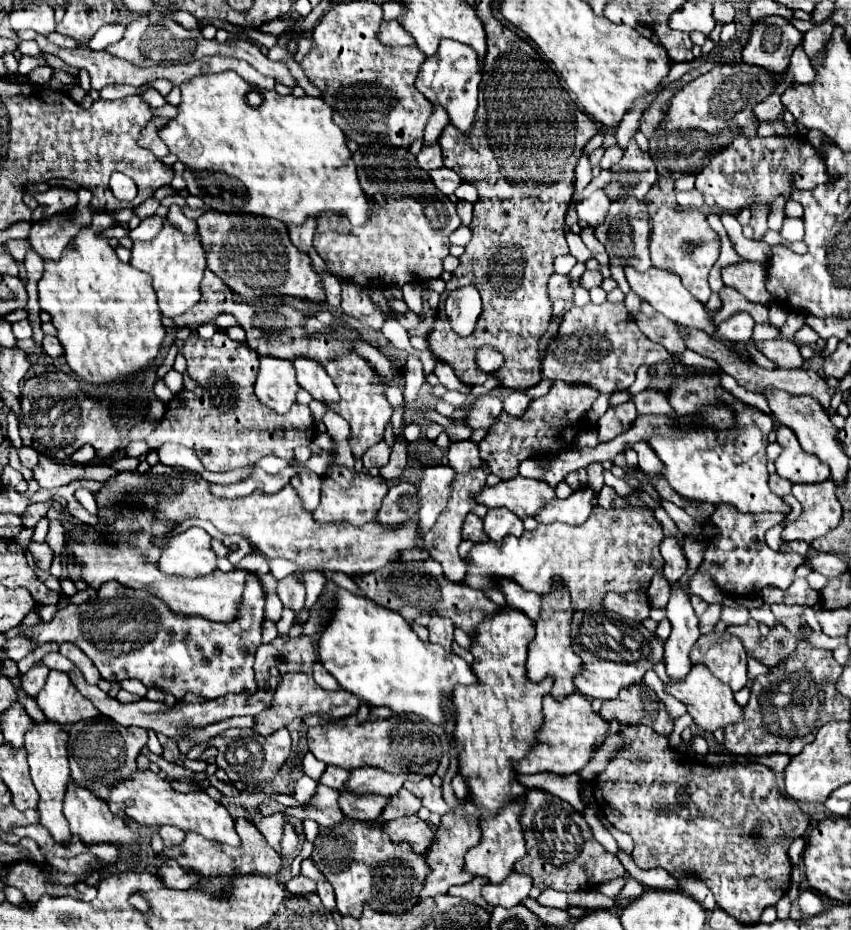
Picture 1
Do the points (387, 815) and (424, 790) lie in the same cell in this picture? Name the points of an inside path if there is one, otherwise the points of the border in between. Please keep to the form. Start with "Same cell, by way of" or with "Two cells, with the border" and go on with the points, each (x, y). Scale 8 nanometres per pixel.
Two cells, with the border (403, 788), (406, 788), (408, 791), (411, 791), (411, 794), (414, 794), (416, 797), (418, 797), (423, 806)

